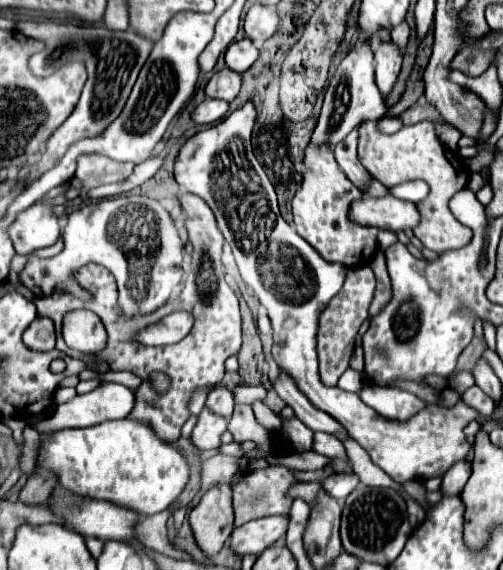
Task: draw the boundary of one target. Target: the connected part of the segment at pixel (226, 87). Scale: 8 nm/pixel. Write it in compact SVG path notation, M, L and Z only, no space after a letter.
M223 68L211 76L205 94L209 98L221 98L233 102L241 90L241 84L243 84L243 76L239 72L233 72L231 68Z

